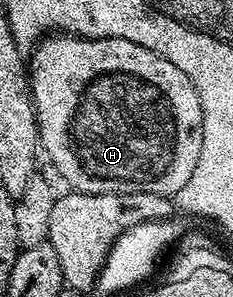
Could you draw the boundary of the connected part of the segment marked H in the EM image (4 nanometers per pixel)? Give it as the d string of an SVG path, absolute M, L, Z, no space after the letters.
M51 35L40 40L34 46L35 59L29 65L31 82L31 99L35 103L35 121L39 125L39 139L42 152L47 152L51 165L68 181L70 188L76 193L92 193L93 195L109 195L110 193L152 193L162 197L174 198L175 194L189 183L189 175L193 175L193 167L197 167L197 159L201 155L203 142L203 108L195 85L169 59L159 53L149 51L137 43L129 43L129 39L116 37L96 37L84 39L78 35Z

